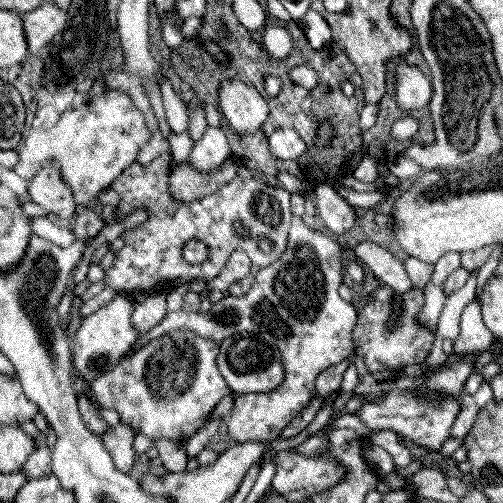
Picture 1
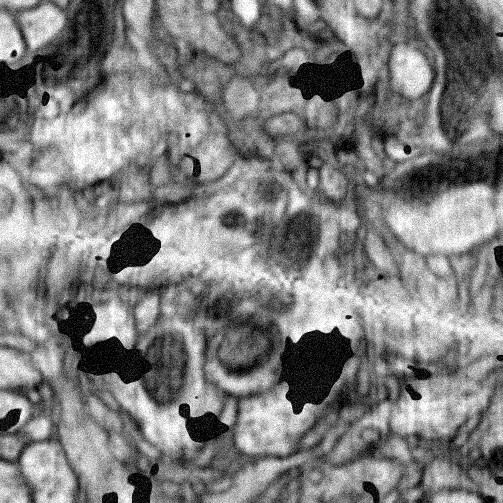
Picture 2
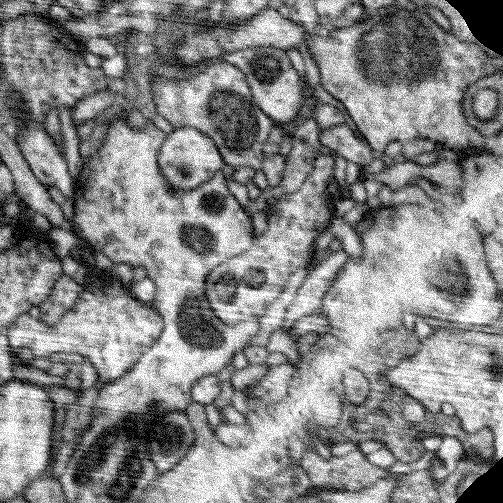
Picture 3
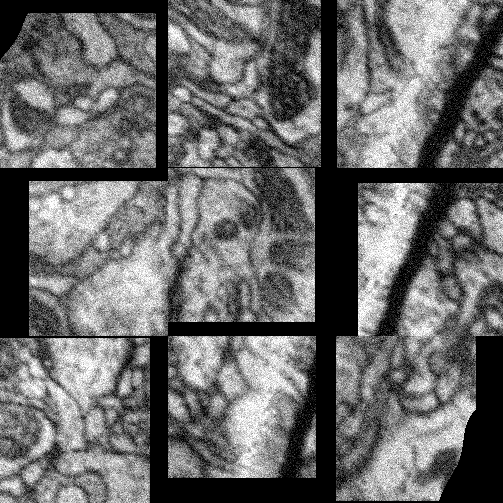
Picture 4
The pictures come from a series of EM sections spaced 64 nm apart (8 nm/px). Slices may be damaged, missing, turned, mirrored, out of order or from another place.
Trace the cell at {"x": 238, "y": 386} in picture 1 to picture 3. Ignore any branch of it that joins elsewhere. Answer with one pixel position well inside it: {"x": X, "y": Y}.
{"x": 188, "y": 147}

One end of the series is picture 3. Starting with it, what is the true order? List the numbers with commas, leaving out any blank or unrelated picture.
3, 4, 2, 1

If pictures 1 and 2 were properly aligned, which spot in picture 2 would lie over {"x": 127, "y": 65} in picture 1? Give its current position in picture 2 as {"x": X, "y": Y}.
{"x": 131, "y": 66}

